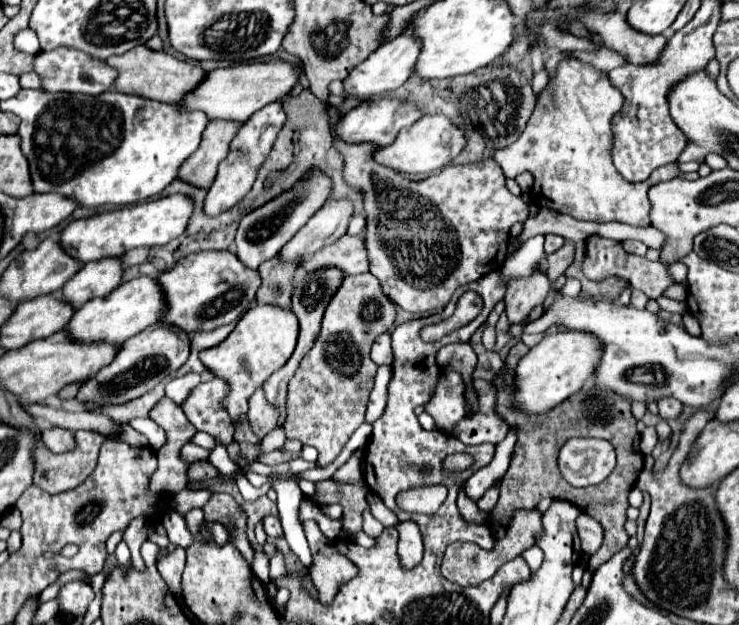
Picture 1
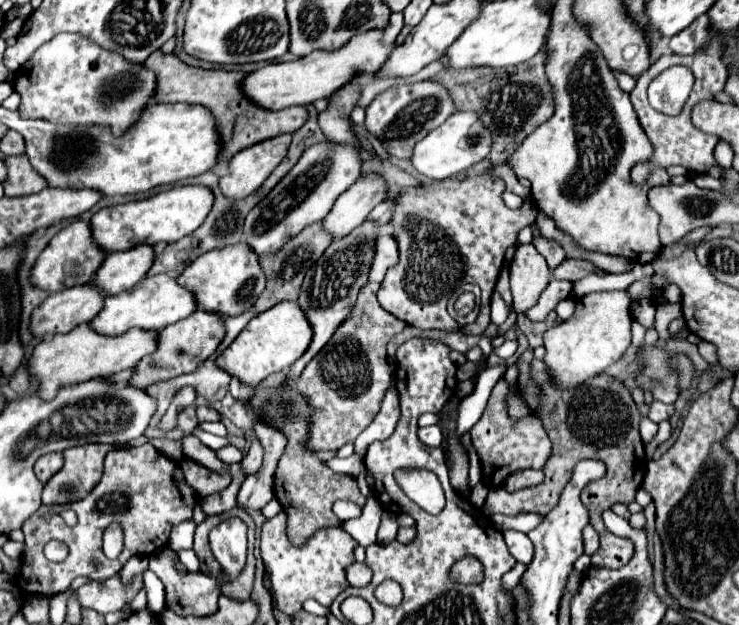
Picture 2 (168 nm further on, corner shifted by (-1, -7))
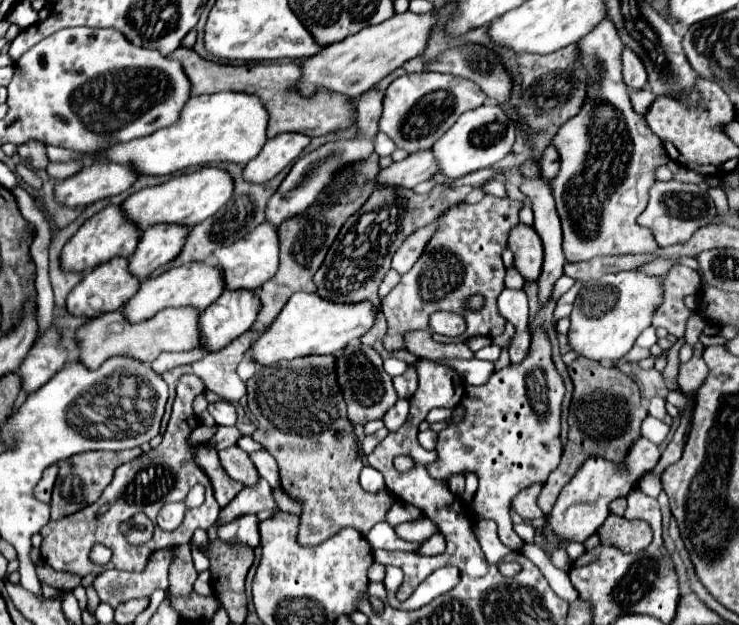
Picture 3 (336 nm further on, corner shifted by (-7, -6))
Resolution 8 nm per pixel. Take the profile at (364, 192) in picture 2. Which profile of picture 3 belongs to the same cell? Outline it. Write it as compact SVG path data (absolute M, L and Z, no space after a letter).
M431 149L417 151L409 155L401 163L393 163L387 169L381 169L377 175L377 183L381 185L401 185L401 187L415 187L423 181L433 179L437 173L441 173L439 163Z

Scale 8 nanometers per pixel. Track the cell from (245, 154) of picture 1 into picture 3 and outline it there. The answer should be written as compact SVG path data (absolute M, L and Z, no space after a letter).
M279 133L267 139L261 153L245 165L245 179L253 183L265 183L293 163L303 149L311 143L307 135L301 133Z

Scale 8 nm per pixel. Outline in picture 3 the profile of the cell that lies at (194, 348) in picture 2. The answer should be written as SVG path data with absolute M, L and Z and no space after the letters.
M225 289L223 295L201 315L199 327L203 347L209 351L219 351L229 345L255 323L259 309L261 299L255 295L255 291Z

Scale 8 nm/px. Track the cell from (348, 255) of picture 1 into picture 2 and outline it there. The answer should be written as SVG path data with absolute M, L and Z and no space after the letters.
M389 226L379 228L375 238L375 256L369 270L369 282L381 282L387 268L397 262L397 256L399 254L397 254L395 240L391 238L391 228Z

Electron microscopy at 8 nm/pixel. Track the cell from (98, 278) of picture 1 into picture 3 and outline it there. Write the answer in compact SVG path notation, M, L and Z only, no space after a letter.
M151 225L145 229L135 253L129 257L131 273L145 279L159 265L175 259L183 249L189 231L189 225Z

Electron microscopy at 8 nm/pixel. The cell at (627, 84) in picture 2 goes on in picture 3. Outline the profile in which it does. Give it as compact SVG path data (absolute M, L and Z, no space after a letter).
M643 89L641 93L631 93L631 105L633 105L633 111L639 113L639 115L647 115L649 107L653 105L653 101L655 101L655 97L653 97L653 93L647 91L647 89Z

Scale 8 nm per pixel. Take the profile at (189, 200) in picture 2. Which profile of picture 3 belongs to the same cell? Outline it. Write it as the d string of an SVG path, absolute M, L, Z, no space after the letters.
M201 167L191 173L175 175L169 181L145 187L137 193L133 193L121 207L129 215L131 221L139 225L139 229L147 229L153 223L185 223L185 225L197 225L205 221L207 217L215 215L233 195L233 177L219 167Z

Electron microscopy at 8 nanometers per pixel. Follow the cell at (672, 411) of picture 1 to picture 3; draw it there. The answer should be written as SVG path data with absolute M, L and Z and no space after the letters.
M653 397L653 399L649 401L649 415L661 419L661 421L667 423L667 425L671 425L671 417L669 417L669 413L667 413L667 409L665 409L665 399L661 399L661 397Z

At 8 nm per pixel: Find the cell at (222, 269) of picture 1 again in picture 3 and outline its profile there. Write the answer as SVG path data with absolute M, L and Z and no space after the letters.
M269 221L257 225L253 233L241 241L235 241L229 247L221 247L215 253L217 265L223 269L225 283L229 289L259 289L269 277L275 275L277 271L277 261L279 261L279 235L277 227Z

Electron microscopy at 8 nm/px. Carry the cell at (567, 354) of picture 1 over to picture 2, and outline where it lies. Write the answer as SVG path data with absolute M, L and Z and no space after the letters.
M591 292L577 300L571 320L549 328L543 334L545 366L551 384L557 390L569 390L599 376L617 362L631 344L631 298L623 292Z

